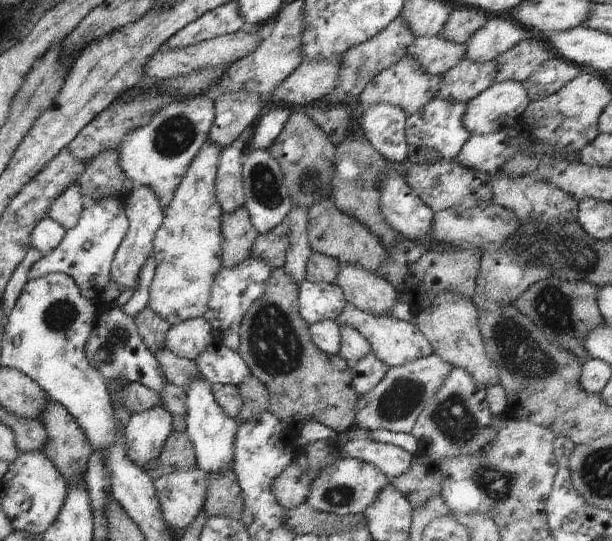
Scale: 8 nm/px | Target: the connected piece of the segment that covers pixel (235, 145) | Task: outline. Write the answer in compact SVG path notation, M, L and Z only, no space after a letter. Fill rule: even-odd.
M251 126L246 128L228 147L221 149L215 179L216 202L223 213L232 213L246 206L242 181L242 160L253 138Z

